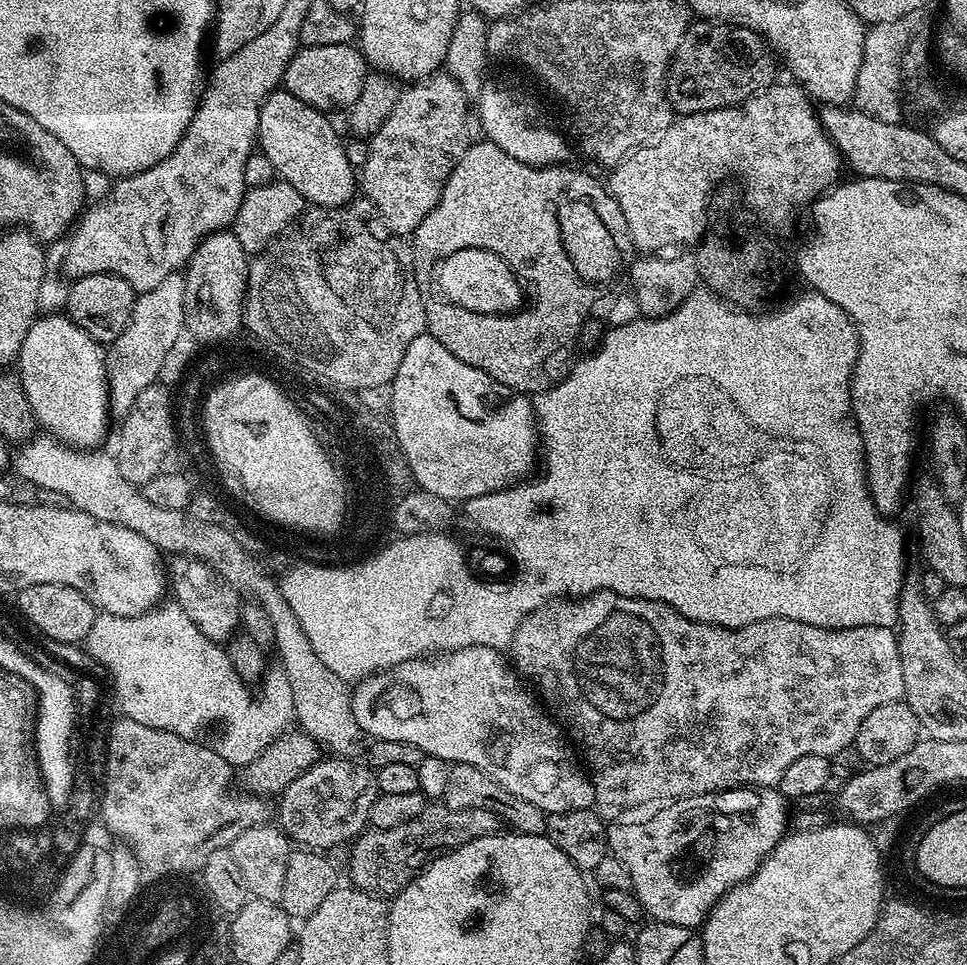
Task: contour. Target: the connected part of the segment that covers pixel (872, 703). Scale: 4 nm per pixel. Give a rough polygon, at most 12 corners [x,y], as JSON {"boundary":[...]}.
{"boundary":[[594,592],[515,671],[640,808],[776,788],[905,699],[892,628]]}

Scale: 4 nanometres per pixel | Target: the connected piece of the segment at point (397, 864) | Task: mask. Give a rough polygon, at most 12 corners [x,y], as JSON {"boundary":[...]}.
{"boundary":[[429,803],[361,832],[349,881],[397,896],[437,856],[497,835],[490,810]]}

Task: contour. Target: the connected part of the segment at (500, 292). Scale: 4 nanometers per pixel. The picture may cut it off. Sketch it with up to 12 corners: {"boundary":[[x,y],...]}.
{"boundary":[[454,250],[434,269],[439,295],[507,316],[526,300],[498,254]]}

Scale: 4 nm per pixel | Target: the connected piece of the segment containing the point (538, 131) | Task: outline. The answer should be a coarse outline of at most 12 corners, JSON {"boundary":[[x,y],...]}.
{"boundary":[[484,86],[483,135],[533,168],[567,161],[569,141],[510,89]]}

